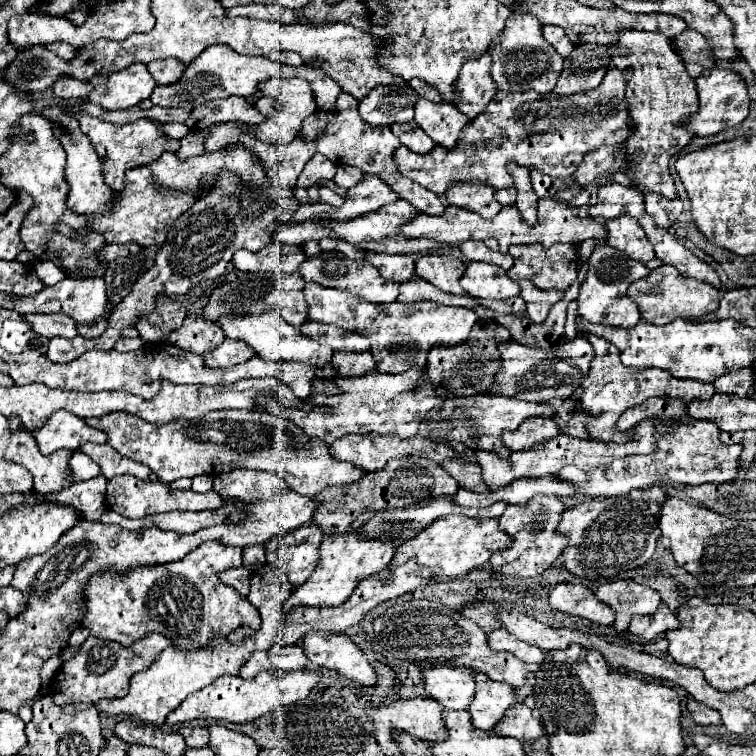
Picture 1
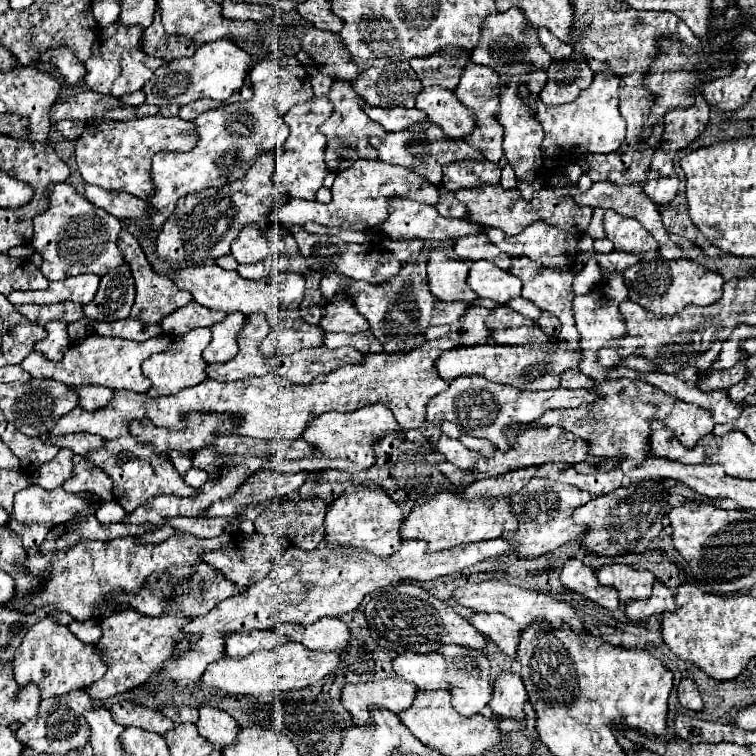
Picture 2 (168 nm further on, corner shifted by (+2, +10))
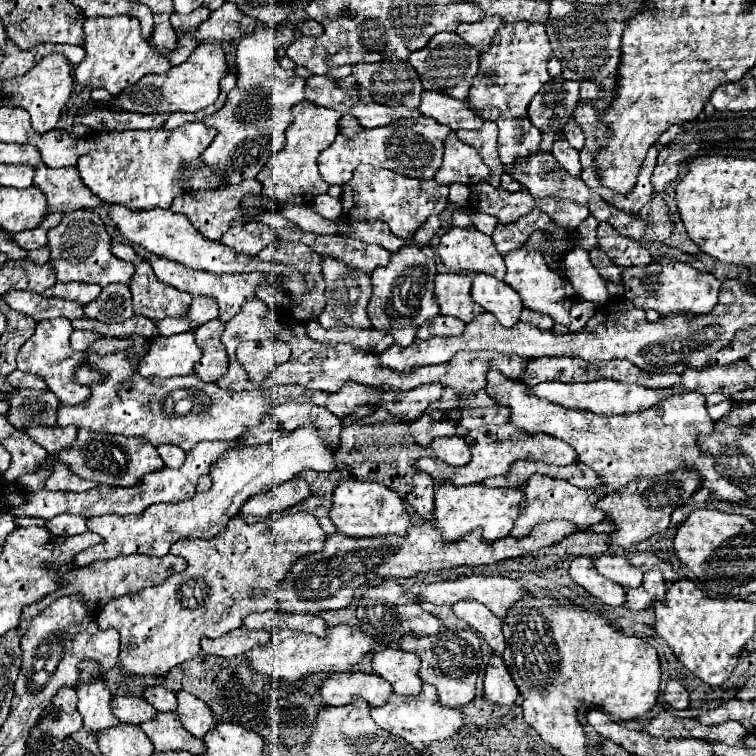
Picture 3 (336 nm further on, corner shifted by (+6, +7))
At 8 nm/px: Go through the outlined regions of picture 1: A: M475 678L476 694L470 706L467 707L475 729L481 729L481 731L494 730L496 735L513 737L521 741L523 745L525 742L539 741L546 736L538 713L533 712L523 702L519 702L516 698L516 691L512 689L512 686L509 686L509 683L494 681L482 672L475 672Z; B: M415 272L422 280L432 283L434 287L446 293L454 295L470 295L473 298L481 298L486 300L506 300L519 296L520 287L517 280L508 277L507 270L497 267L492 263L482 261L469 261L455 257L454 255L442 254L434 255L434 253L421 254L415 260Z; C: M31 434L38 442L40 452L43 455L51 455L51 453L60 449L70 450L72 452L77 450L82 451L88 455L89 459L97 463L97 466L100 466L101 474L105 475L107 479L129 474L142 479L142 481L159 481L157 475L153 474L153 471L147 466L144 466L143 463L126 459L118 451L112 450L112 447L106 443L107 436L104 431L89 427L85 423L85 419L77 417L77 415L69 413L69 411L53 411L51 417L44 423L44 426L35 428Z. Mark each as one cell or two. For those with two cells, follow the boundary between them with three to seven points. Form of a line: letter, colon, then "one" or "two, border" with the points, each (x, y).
A: two, border (518, 702), (505, 712), (493, 729)
B: two, border (467, 262), (458, 280), (459, 285), (466, 293)
C: two, border (105, 443), (86, 442), (79, 450)

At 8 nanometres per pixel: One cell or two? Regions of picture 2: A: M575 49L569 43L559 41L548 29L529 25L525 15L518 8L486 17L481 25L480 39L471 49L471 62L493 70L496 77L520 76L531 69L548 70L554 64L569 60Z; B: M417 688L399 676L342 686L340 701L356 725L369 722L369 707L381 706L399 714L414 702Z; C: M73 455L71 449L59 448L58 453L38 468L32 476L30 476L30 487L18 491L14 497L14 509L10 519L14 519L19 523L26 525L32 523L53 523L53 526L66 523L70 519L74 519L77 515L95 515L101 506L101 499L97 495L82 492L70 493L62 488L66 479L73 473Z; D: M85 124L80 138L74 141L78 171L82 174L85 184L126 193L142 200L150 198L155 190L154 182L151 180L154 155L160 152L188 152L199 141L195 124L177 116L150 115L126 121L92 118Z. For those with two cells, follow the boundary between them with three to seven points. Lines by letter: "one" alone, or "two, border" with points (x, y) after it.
A: two, border (537, 30), (538, 41), (554, 63)
B: one
C: two, border (31, 484), (38, 484), (48, 489), (61, 486)
D: one

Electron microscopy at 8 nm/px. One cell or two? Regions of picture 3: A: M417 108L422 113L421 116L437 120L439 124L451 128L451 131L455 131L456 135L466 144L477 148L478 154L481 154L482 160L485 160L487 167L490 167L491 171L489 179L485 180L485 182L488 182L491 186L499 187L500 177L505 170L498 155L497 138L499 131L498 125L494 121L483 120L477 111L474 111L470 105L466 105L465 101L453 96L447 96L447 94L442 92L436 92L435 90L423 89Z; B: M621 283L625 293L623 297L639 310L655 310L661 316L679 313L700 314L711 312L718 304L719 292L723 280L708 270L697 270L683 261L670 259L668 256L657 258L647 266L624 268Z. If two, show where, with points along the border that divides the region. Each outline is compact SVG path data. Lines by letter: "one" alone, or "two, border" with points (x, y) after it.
A: two, border (484, 120), (478, 129), (455, 131)
B: one

